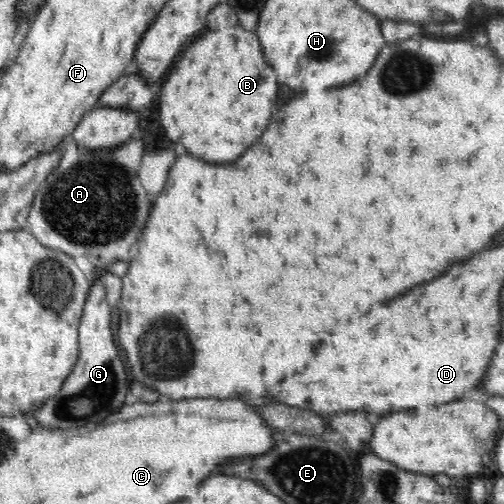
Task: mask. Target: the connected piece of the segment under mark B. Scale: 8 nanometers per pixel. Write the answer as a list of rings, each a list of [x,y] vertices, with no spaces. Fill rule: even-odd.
[[[240,26],[206,32],[174,62],[174,70],[168,78],[170,80],[163,80],[157,90],[156,105],[160,106],[160,124],[164,126],[170,140],[184,144],[190,154],[200,156],[206,162],[220,164],[236,160],[264,132],[272,116],[272,106],[278,100],[278,80],[262,56],[258,36]]]

